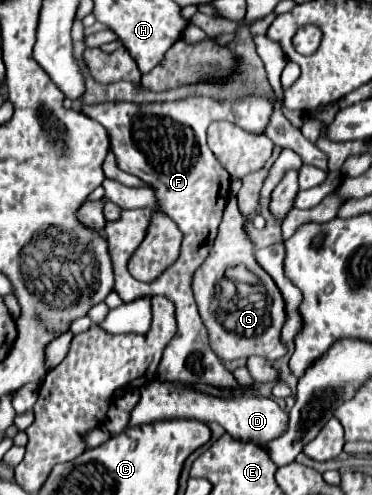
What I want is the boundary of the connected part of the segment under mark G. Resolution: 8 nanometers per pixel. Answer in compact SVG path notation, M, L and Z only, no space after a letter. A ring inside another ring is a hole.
M234 195L228 199L215 246L193 278L195 302L209 330L211 348L215 348L215 354L223 362L249 356L261 356L267 362L275 362L287 352L287 346L279 340L279 328L283 328L283 320L287 318L283 296L273 278L255 260L253 242L245 232L248 217L241 214ZM225 280L235 284L231 296L225 294Z

